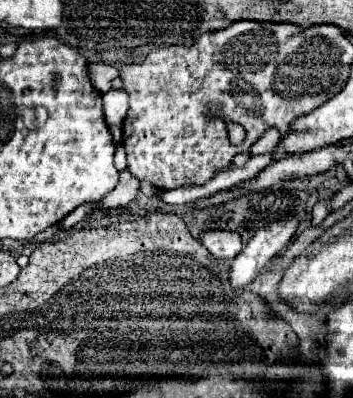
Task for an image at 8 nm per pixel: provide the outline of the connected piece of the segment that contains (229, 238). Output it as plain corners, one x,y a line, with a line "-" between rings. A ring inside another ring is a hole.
206,230
198,238
212,254
220,260
234,260
242,250
242,240
236,232
226,230

